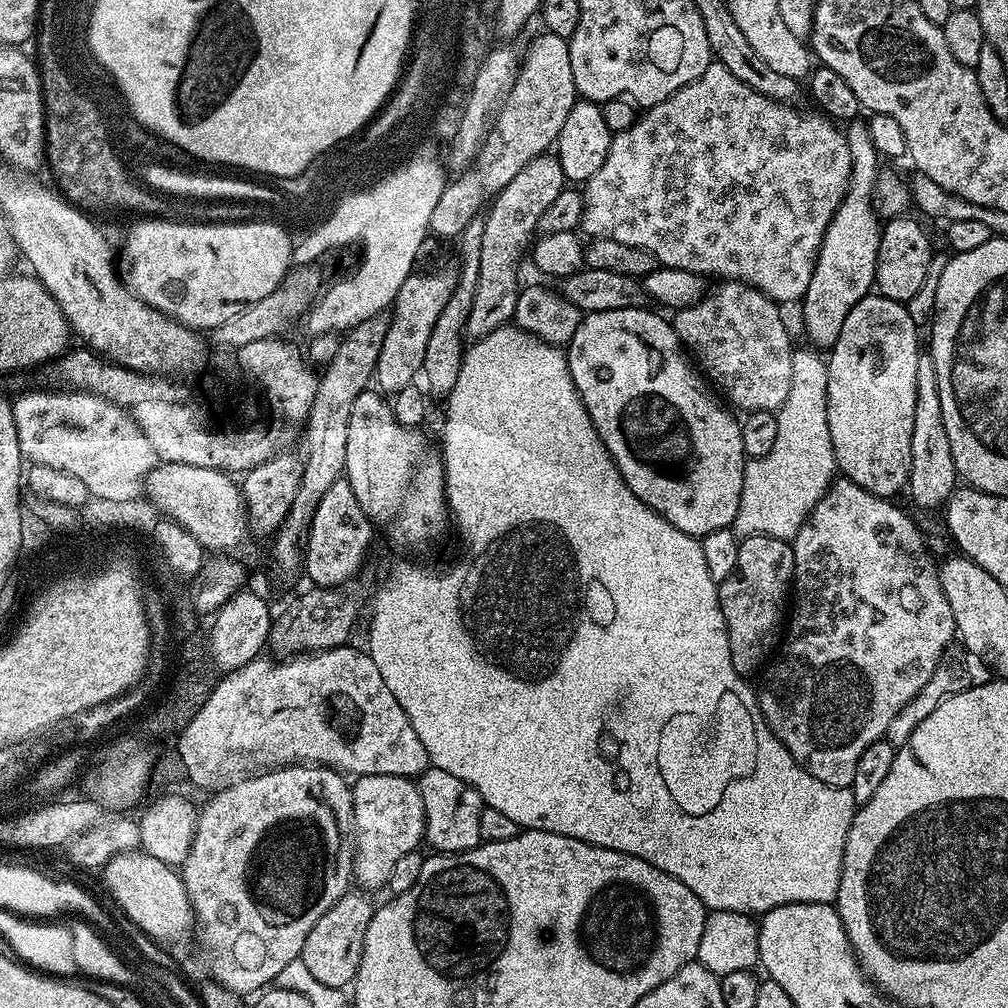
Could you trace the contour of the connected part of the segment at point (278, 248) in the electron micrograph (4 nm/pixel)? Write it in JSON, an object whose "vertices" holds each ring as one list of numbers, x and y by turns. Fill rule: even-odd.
{"vertices":[[159,218,135,222,124,236,124,249,118,252,122,283,142,303,188,328,222,327,247,305,273,293,294,264,294,240,280,222,247,228,175,224]]}

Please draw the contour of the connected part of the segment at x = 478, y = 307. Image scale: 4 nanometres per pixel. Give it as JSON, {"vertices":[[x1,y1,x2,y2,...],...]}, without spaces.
{"vertices":[[545,154,518,170,518,175,511,180,510,186,503,188,491,201,483,217,478,290,474,290,474,306,470,306,466,329,469,337,479,338,490,334,505,327,515,317,516,299,520,297,522,287,522,281,516,277,516,271,520,268,520,255,523,252,525,255,530,241,537,235,542,214,550,210,554,198,558,198,565,186,559,160,555,155]]}

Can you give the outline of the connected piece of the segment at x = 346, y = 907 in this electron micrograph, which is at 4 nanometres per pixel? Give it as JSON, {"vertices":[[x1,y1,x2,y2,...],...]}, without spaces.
{"vertices":[[350,890,330,910,314,924,310,930,300,959,304,961,313,977,326,986,347,989,358,974,358,966,362,962,362,946,366,942,366,926,370,926,370,918,374,911,371,895,360,890]]}

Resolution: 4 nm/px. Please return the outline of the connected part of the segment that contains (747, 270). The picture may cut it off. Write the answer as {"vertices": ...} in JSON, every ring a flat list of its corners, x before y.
{"vertices":[[715,62,694,82,682,86,666,102,658,102,647,109,629,128,617,131,612,138,610,154,606,154,606,162,583,185,584,213,580,219,583,235,598,240,626,242,626,246,638,246,650,254,654,254,657,265,665,268,677,268,687,272,696,272,705,278,724,276,725,281,751,284,769,296,771,300,803,301,806,286,810,286,810,278,816,265,816,251,822,246,822,238,830,218,838,210,844,193,848,190,848,182,852,178,852,155,848,149,848,138,840,132,835,123,819,111,799,112,796,106,788,102,771,100,768,96,758,94,746,82,738,82,726,66]]}

